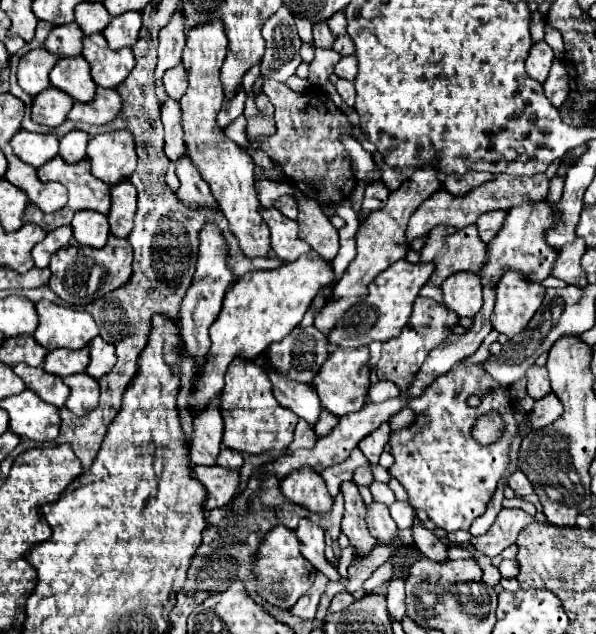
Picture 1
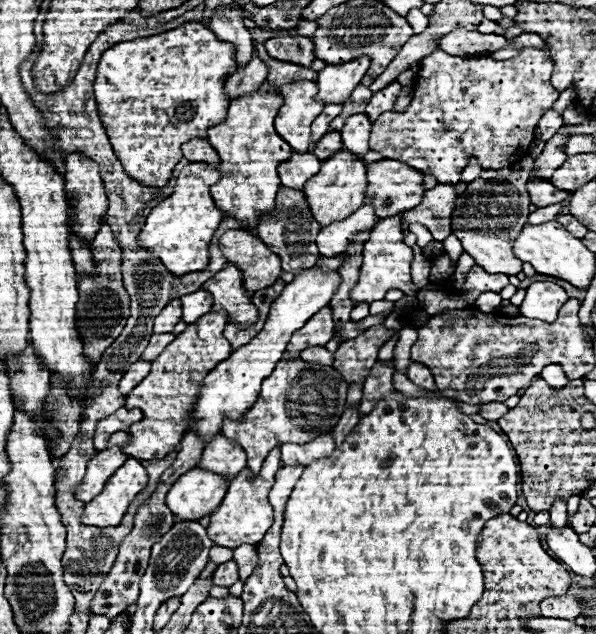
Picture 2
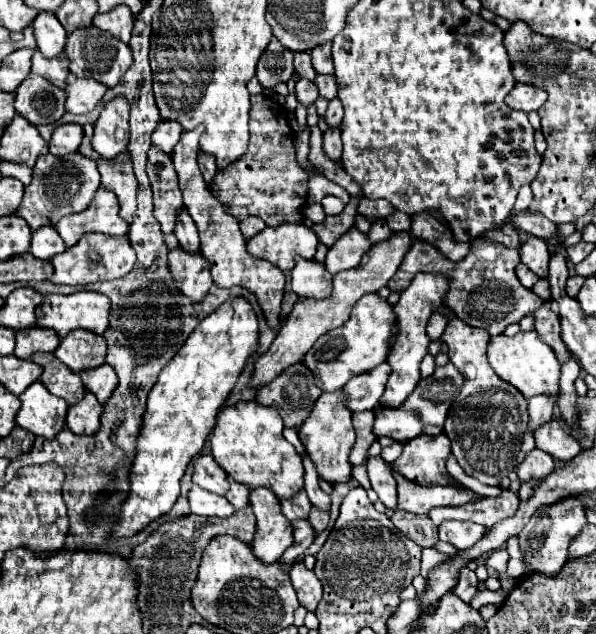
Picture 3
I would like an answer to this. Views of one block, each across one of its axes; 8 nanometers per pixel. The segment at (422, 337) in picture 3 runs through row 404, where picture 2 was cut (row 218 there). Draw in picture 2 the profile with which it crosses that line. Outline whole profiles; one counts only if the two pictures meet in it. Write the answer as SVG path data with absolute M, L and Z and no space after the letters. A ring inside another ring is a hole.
M382 218L370 234L370 240L364 244L364 260L360 266L358 284L352 288L350 300L354 306L366 302L372 304L376 300L384 300L390 288L398 288L404 294L416 294L416 286L410 280L410 262L412 262L412 248L404 244L404 234L400 230L400 218Z

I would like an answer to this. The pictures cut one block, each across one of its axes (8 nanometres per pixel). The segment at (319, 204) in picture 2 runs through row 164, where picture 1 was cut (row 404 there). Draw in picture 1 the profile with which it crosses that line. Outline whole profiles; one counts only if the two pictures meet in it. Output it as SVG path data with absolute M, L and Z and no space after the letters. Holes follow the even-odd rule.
M334 348L330 352L330 358L324 362L324 368L320 368L320 372L316 374L316 380L312 384L322 402L322 408L328 410L330 414L340 418L350 412L358 412L366 404L368 386L370 386L368 348L356 348L356 350Z

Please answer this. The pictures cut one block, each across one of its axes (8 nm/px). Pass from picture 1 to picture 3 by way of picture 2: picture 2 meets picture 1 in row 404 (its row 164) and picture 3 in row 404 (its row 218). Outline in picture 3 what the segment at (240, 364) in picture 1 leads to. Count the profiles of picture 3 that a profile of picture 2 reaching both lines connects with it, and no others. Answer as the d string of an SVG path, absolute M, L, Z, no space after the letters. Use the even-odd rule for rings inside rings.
M254 400L238 402L218 414L216 428L210 436L212 456L232 480L248 488L266 486L278 500L290 500L304 488L304 466L302 456L282 436L282 428L284 424L274 408L260 406Z

